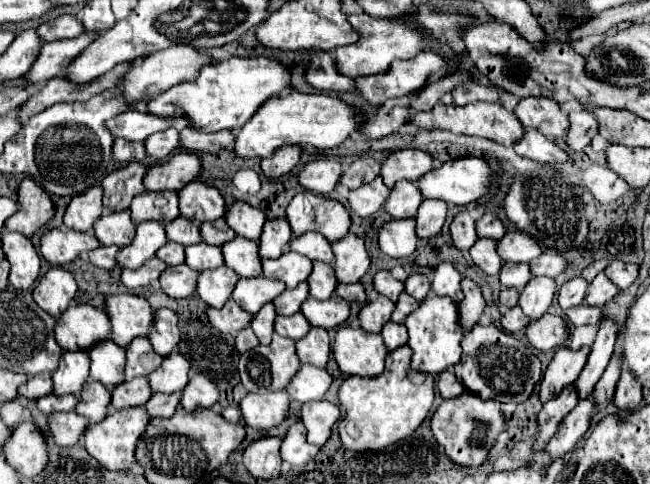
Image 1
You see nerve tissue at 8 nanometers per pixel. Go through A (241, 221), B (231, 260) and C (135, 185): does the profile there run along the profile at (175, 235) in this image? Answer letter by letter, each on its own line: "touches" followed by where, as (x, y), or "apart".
A: apart
B: apart
C: apart

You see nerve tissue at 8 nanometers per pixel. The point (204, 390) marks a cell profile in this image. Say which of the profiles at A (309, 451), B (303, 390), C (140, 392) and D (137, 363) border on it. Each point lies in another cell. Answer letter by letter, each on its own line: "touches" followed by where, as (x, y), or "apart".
A: apart
B: apart
C: apart
D: apart

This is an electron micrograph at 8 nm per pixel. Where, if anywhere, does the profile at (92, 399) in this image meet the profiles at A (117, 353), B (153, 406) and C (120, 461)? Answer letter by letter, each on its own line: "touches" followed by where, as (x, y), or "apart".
A: touches (101, 383)
B: apart
C: touches (102, 419)

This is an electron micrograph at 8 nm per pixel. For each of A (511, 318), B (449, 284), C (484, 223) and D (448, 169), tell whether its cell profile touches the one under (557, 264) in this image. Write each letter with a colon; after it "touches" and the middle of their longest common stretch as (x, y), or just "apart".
A: apart
B: apart
C: apart
D: apart

